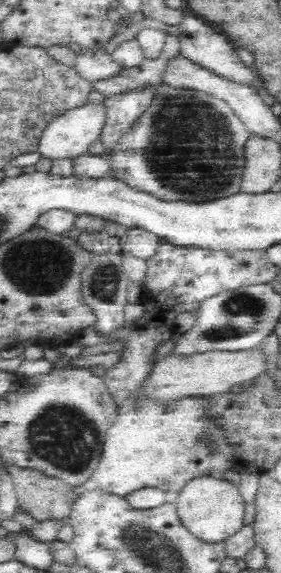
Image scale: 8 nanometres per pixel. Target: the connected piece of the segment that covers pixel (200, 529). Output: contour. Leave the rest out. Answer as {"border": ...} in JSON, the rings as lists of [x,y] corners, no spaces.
{"border":[[[212,475],[195,476],[172,496],[172,502],[182,526],[202,542],[225,541],[244,524],[246,504],[237,486],[224,478],[219,479]]]}

